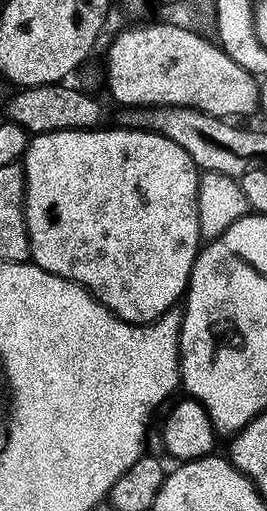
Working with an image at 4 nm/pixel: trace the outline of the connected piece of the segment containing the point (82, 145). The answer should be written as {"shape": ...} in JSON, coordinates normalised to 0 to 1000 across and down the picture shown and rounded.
{"shape":[[[390,254],[206,256],[109,270],[105,294],[90,297],[82,313],[82,403],[90,438],[105,450],[112,507],[135,521],[326,566],[382,599],[408,601],[442,622],[528,636],[573,632],[693,583],[719,521],[749,497],[757,470],[742,440],[742,362],[753,337],[727,323],[719,301],[685,278],[655,280],[652,274],[625,272],[614,264],[581,264],[569,256]]]}

